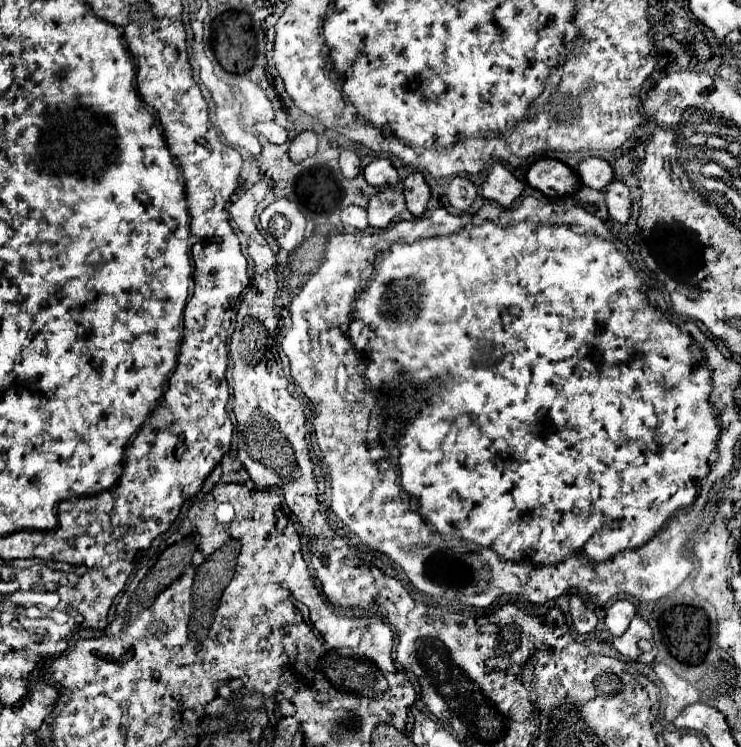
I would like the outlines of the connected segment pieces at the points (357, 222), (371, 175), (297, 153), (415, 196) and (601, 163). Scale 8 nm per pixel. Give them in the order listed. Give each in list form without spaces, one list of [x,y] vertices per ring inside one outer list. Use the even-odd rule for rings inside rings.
[[[350,205],[346,209],[342,209],[340,213],[340,219],[346,227],[354,227],[358,231],[364,231],[368,227],[368,221],[366,221],[366,209],[358,207],[358,205]]]
[[[374,159],[364,169],[364,179],[368,181],[368,185],[374,187],[394,187],[398,181],[398,173],[392,167],[390,159]]]
[[[314,131],[298,133],[290,143],[290,159],[294,163],[300,163],[300,161],[312,157],[316,153],[316,145],[318,145],[318,137]]]
[[[410,173],[406,179],[404,179],[404,197],[406,197],[406,203],[408,203],[408,211],[412,215],[422,215],[426,205],[428,205],[428,199],[430,199],[430,187],[426,185],[424,181],[424,175],[422,173]]]
[[[586,157],[578,163],[576,167],[578,179],[582,185],[592,187],[592,189],[604,189],[606,183],[610,183],[614,179],[614,171],[610,167],[608,161],[598,159],[598,157]]]

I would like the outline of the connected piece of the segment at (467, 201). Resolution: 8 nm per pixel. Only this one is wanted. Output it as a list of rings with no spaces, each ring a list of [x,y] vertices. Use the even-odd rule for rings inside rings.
[[[454,177],[446,187],[446,199],[458,211],[466,211],[476,197],[478,197],[476,185],[466,177]]]

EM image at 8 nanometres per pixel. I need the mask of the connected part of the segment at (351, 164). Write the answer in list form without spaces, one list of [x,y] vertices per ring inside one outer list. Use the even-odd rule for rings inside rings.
[[[342,151],[342,155],[340,155],[340,169],[342,169],[344,177],[360,175],[360,171],[362,171],[360,157],[354,151]]]

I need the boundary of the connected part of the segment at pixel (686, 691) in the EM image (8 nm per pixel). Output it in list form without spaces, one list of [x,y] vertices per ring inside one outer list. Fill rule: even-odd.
[[[654,663],[654,673],[658,675],[658,679],[662,681],[662,685],[666,687],[666,693],[668,693],[666,709],[664,709],[666,721],[672,721],[686,705],[692,705],[700,699],[698,691],[688,681],[678,677],[668,665]]]

